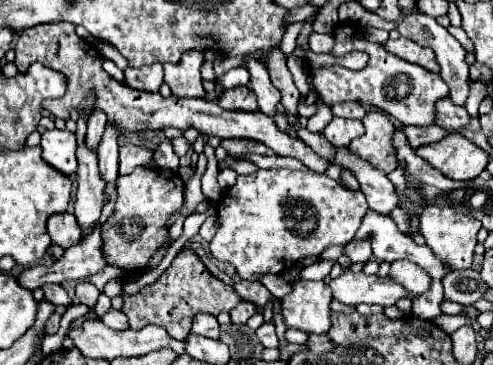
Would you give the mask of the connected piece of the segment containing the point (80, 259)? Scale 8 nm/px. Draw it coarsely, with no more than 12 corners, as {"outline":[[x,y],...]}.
{"outline":[[100,229],[50,267],[22,271],[30,291],[42,283],[88,279],[106,267]]}

